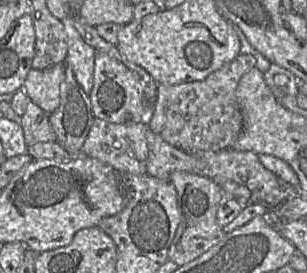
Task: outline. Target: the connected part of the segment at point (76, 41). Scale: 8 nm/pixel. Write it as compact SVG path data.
M74 16L61 20L67 35L68 53L66 65L70 66L79 85L89 94L94 83L94 65L96 50L88 45L78 29Z

